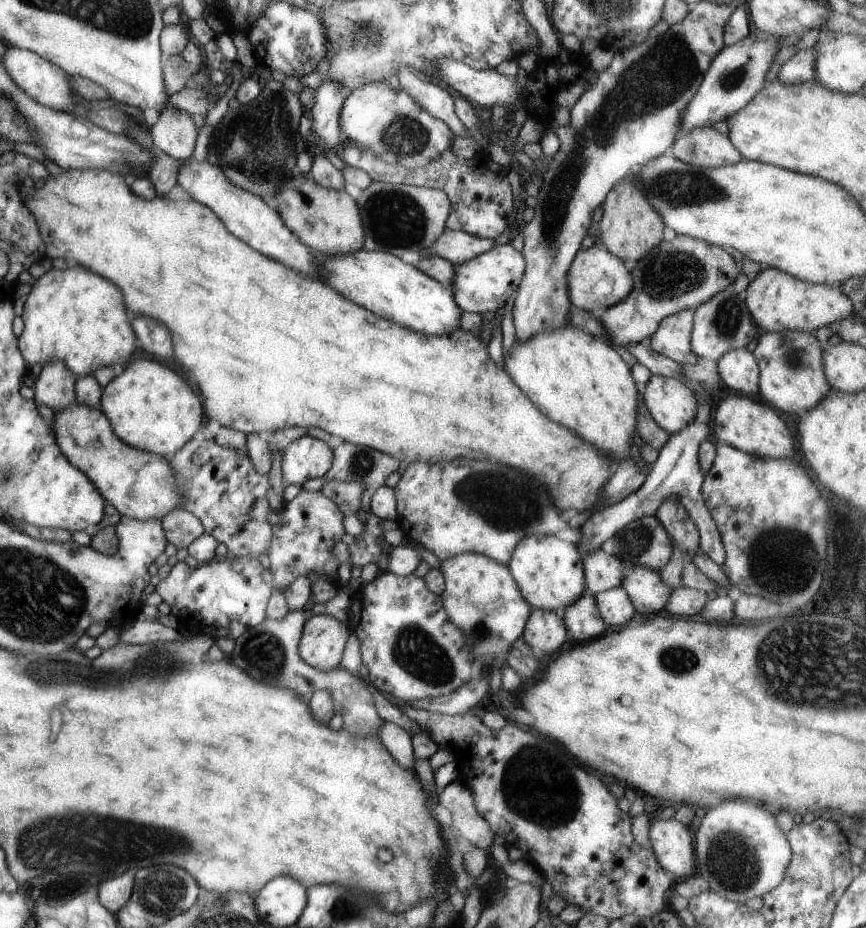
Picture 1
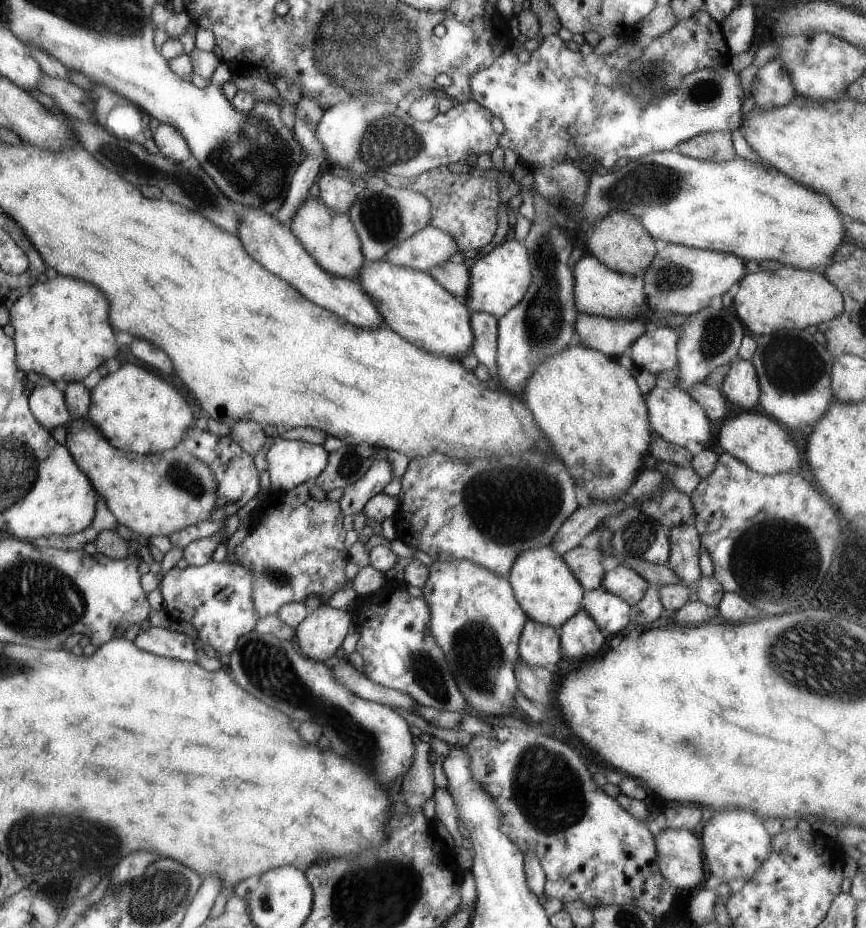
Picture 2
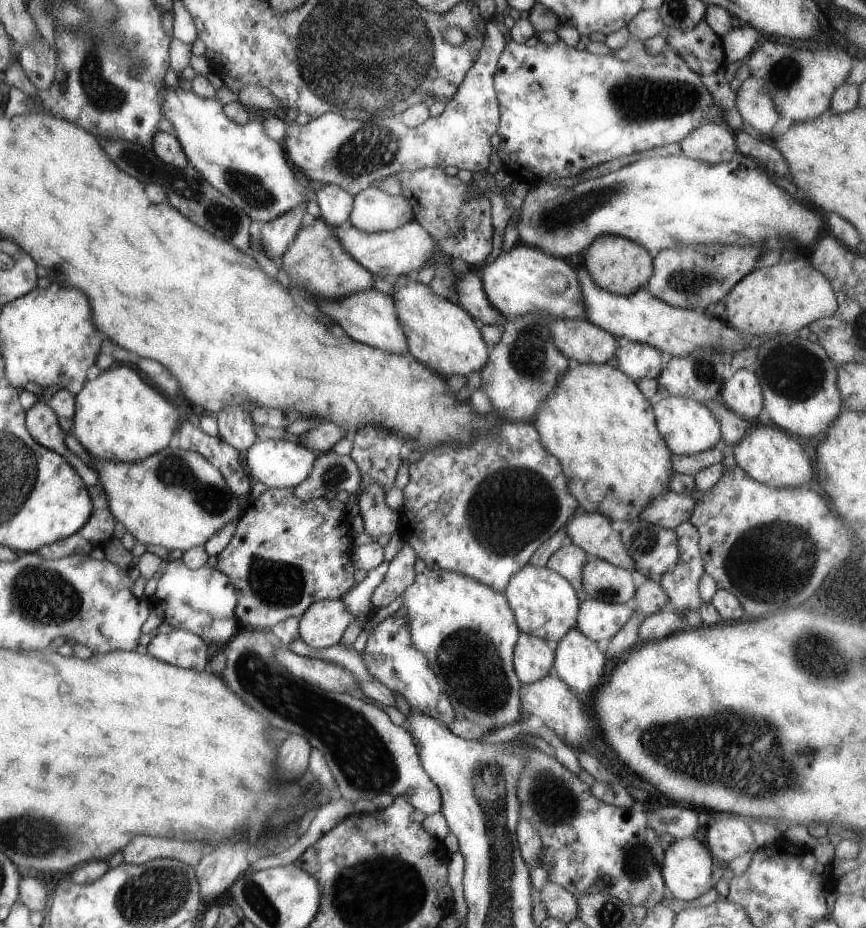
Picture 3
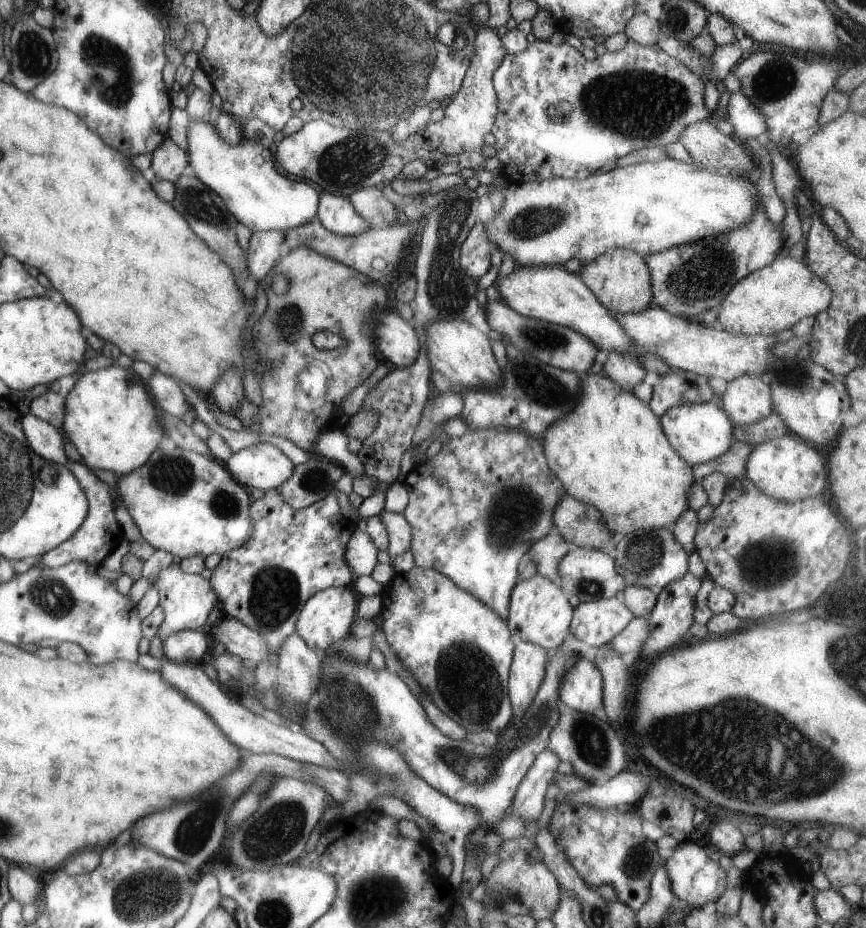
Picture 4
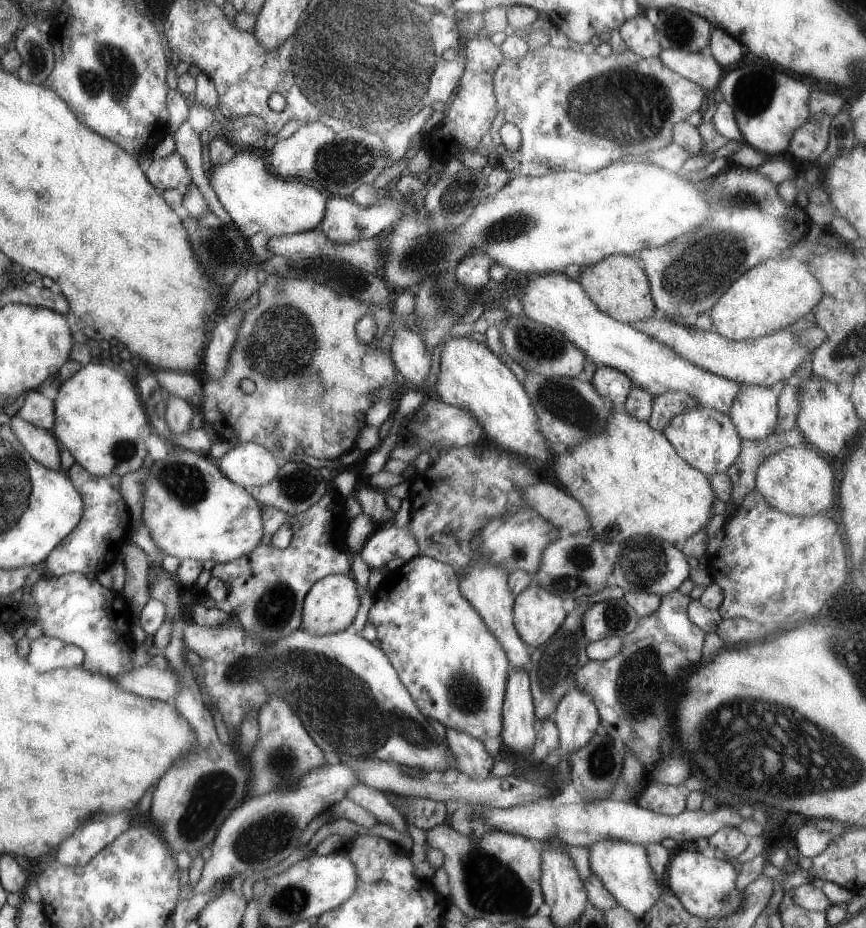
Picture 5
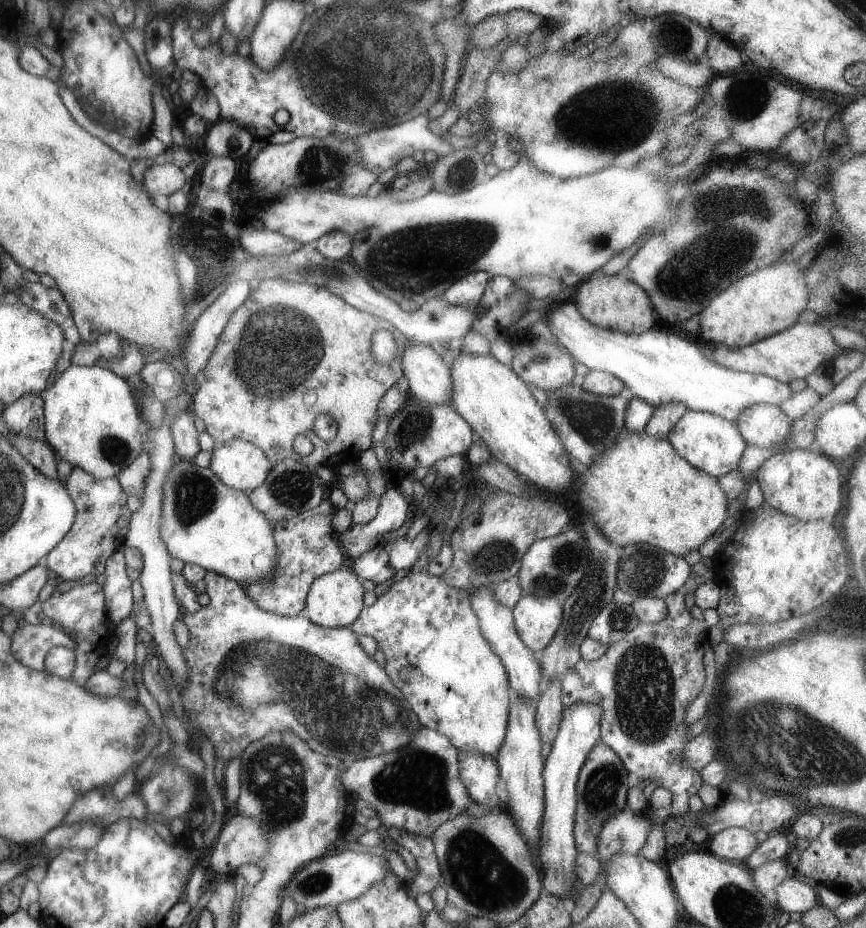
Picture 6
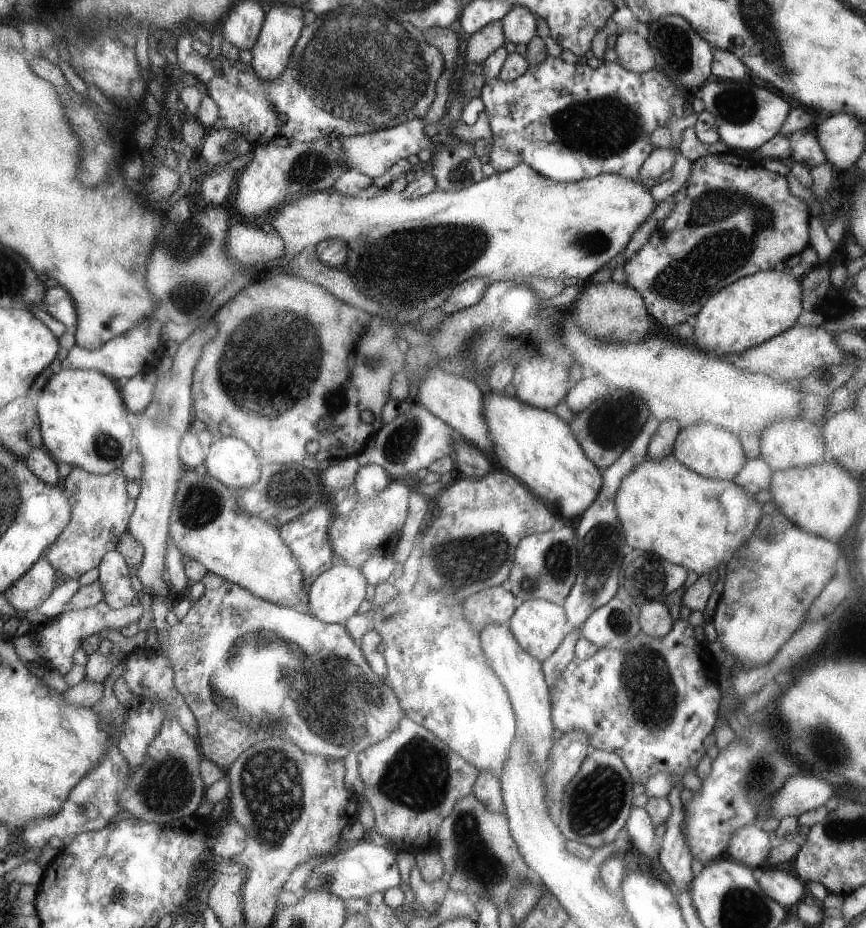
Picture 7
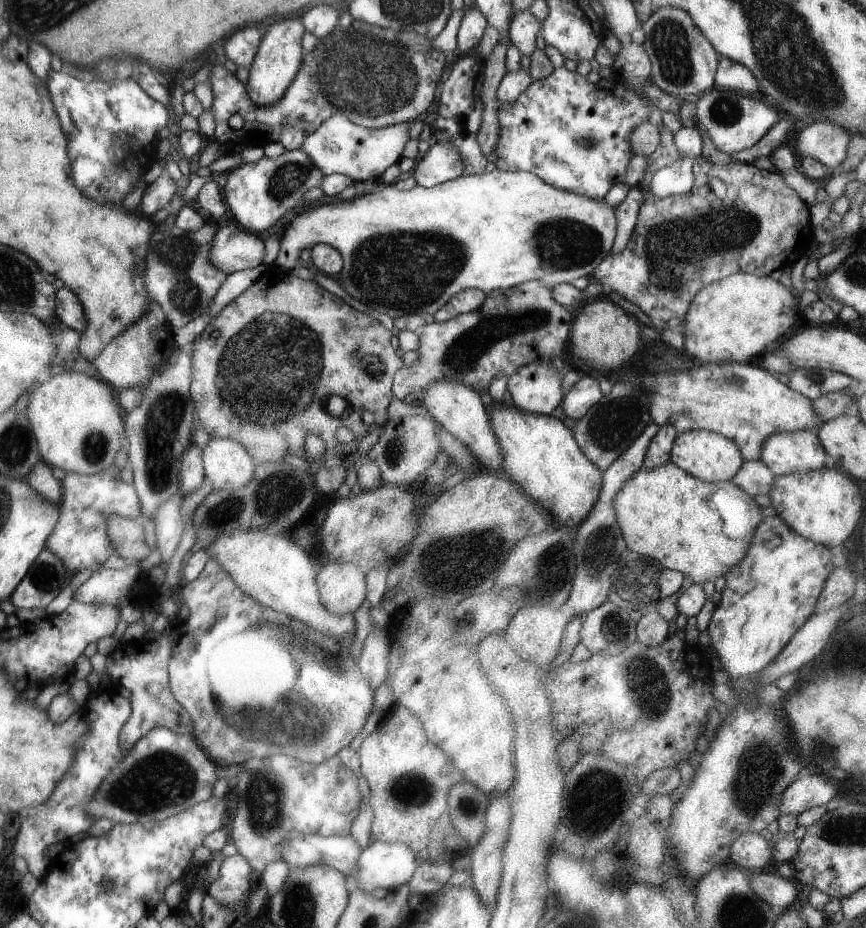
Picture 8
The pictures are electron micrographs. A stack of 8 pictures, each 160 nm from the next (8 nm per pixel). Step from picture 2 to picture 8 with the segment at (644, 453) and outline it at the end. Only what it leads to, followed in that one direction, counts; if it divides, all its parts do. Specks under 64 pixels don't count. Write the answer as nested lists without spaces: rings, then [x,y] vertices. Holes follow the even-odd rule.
[[[671,460],[650,470],[642,467],[630,477],[616,495],[615,507],[619,526],[630,550],[658,561],[664,568],[691,576],[694,583],[700,584],[724,578],[747,555],[756,527],[768,512],[731,480],[705,483],[684,472]]]

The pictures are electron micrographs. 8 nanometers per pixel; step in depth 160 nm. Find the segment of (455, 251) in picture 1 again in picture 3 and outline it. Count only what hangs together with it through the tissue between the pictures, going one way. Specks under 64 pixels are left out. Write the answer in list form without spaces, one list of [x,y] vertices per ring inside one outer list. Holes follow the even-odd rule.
[[[416,220],[406,223],[396,230],[381,233],[365,233],[364,231],[358,230],[354,225],[352,225],[351,229],[348,228],[348,230],[342,230],[340,227],[333,229],[341,245],[352,255],[352,258],[364,266],[364,268],[367,268],[375,277],[380,276],[382,278],[384,278],[386,274],[401,277],[408,275],[412,270],[420,271],[424,266],[429,264],[436,252],[435,245],[439,243],[439,241],[437,241],[438,237],[429,233],[421,224],[418,224]]]

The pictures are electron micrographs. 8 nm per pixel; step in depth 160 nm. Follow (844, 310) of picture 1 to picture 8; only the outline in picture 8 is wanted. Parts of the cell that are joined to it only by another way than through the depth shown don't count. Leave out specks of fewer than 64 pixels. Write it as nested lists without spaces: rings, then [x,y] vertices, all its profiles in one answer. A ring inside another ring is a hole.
[[[738,273],[735,275],[730,275],[729,277],[723,278],[720,281],[713,282],[712,285],[705,286],[692,301],[688,312],[685,314],[685,323],[686,330],[684,332],[684,346],[683,352],[686,356],[690,356],[697,363],[742,363],[746,364],[750,361],[752,356],[758,356],[770,342],[774,342],[776,338],[780,338],[788,328],[792,328],[794,326],[794,322],[796,322],[796,316],[801,315],[800,310],[798,309],[798,297],[795,295],[793,289],[786,288],[786,286],[782,285],[776,276],[765,276],[759,277],[756,275],[751,275],[748,273]]]

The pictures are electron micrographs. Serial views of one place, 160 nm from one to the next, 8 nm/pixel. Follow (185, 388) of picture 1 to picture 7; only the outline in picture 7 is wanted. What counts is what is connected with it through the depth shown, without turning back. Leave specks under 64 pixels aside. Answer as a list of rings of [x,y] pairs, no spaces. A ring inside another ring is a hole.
[[[62,370],[52,376],[36,400],[36,416],[40,426],[43,447],[56,463],[64,462],[88,473],[104,475],[121,468],[128,452],[136,448],[131,424],[128,424],[128,408],[124,404],[121,383],[98,370]]]

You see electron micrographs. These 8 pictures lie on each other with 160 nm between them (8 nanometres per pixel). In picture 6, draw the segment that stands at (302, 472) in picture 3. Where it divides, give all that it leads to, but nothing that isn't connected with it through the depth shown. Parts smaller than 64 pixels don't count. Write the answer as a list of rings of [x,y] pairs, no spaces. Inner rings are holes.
[[[241,439],[218,444],[209,468],[224,485],[246,494],[260,486],[270,470],[264,452]]]

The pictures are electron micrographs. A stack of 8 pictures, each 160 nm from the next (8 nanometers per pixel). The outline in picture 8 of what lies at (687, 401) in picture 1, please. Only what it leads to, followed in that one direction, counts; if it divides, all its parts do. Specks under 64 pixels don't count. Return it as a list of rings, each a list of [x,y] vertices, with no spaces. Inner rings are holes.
[[[704,428],[677,433],[671,448],[671,461],[684,472],[705,483],[730,481],[745,463],[740,455],[738,445],[733,440]]]

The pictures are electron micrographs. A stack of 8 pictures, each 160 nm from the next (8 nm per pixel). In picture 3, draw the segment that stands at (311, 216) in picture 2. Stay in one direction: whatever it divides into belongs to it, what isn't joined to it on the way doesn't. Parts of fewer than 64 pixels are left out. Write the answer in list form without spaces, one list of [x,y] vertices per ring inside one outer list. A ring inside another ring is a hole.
[[[322,216],[313,224],[300,227],[280,258],[281,278],[294,295],[306,289],[317,297],[339,299],[373,286],[375,276],[352,258],[341,245],[333,228]]]

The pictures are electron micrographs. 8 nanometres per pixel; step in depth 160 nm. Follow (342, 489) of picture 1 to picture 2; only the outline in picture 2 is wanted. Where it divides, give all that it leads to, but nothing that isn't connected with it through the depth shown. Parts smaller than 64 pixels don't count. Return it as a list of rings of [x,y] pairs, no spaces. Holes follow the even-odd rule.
[[[372,448],[371,467],[362,478],[343,490],[339,503],[345,515],[355,516],[363,512],[365,504],[375,494],[382,492],[386,484],[394,478],[391,462],[388,460],[388,450]]]

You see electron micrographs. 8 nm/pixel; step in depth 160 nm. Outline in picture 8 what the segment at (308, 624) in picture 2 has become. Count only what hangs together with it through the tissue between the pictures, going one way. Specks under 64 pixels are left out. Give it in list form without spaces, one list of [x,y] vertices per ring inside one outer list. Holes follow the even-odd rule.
[[[329,562],[317,574],[319,601],[338,616],[353,614],[367,598],[364,574],[352,563]]]

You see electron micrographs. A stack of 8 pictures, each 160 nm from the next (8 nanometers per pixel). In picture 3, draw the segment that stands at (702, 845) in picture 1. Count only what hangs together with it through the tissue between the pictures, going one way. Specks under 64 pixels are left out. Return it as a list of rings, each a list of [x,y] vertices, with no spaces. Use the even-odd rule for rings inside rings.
[[[730,814],[716,820],[708,828],[706,836],[706,844],[712,856],[729,864],[737,856],[755,849],[756,842],[750,823],[746,818]]]

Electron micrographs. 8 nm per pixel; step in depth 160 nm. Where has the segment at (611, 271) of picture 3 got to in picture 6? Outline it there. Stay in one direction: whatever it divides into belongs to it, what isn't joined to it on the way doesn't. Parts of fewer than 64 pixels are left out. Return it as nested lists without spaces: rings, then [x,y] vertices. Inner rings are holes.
[[[601,269],[596,270],[590,277],[581,280],[576,289],[578,290],[576,296],[578,312],[582,314],[582,318],[592,322],[594,326],[610,328],[610,330],[616,330],[622,334],[642,334],[657,326],[648,294],[634,282],[620,276],[620,273],[605,276]]]

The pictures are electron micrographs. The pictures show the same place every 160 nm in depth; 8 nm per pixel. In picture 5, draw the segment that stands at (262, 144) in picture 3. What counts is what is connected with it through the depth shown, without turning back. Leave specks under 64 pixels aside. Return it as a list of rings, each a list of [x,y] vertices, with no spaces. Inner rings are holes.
[[[236,153],[224,164],[212,164],[209,181],[236,228],[248,239],[256,233],[289,235],[318,228],[325,215],[327,198],[312,183],[282,180],[268,170],[265,153]]]

